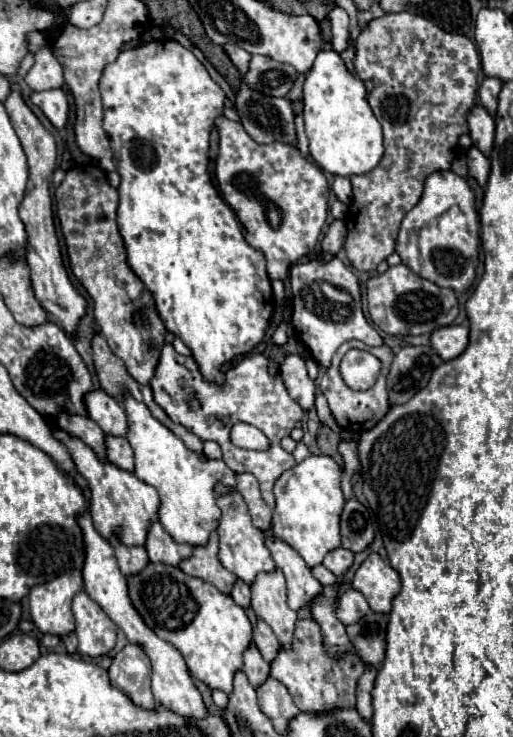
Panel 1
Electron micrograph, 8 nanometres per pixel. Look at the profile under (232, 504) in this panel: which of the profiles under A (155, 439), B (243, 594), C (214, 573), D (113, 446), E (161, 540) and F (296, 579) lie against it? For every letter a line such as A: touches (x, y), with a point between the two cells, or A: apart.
A: touches (220, 511)
B: touches (242, 580)
C: touches (220, 560)
D: apart
E: apart
F: touches (268, 550)

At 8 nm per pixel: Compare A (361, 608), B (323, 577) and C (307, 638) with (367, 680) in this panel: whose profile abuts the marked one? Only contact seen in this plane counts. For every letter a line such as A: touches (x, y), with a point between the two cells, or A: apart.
A: apart
B: apart
C: touches (357, 684)

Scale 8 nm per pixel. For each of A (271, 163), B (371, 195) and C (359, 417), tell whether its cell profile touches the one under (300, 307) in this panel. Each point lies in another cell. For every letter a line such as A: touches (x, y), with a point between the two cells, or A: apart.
A: touches (293, 264)
B: touches (347, 232)
C: touches (349, 340)

